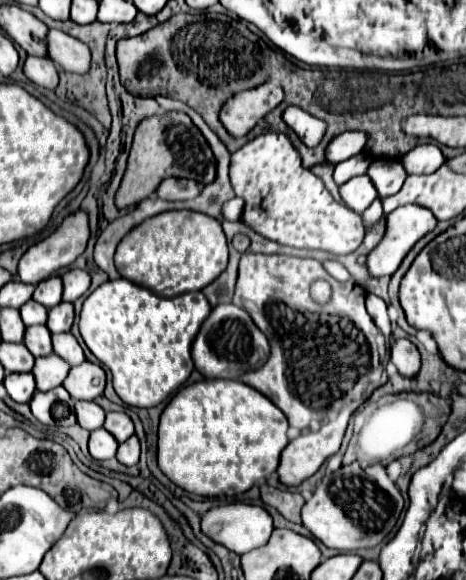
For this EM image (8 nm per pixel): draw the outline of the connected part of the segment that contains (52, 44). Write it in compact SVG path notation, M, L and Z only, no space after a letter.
M49 29L47 33L47 55L65 71L71 73L89 71L91 61L89 47L59 29Z

